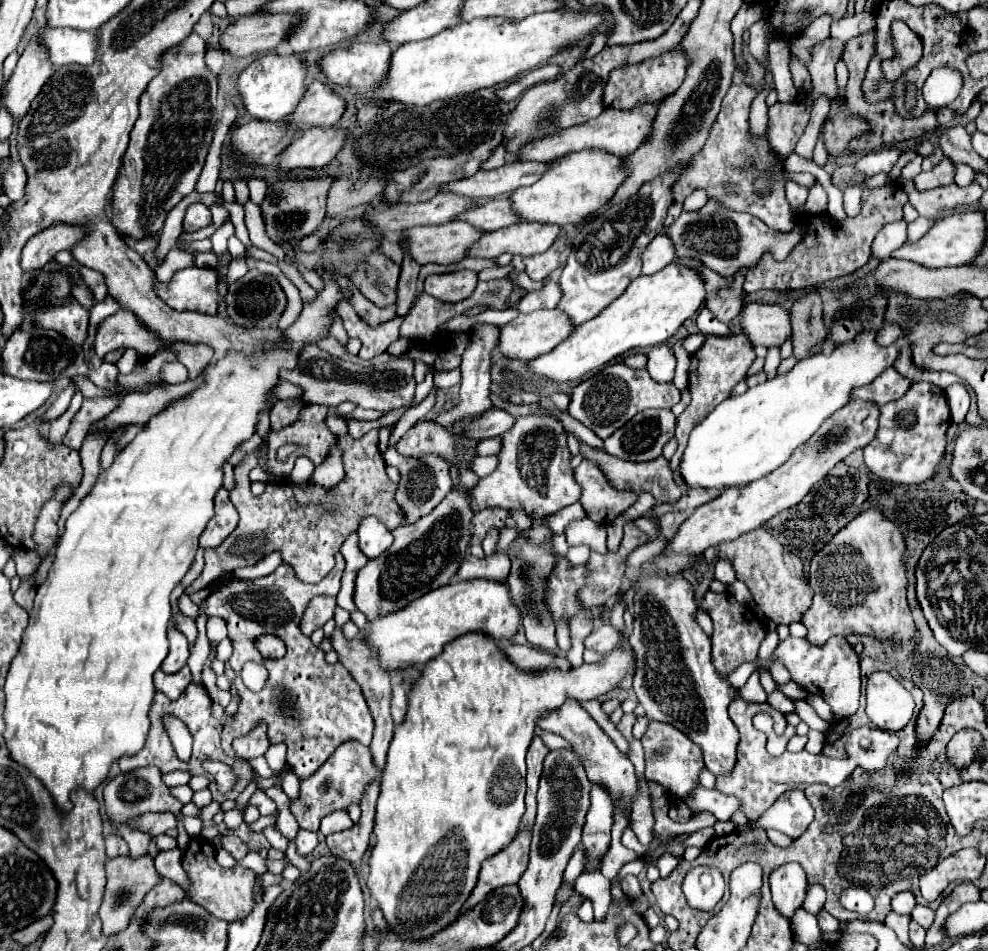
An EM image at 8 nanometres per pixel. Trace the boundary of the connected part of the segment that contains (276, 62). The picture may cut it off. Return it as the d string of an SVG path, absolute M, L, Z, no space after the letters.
M264 54L258 56L238 78L236 82L238 94L242 96L242 104L246 112L258 120L282 120L296 108L296 100L304 94L306 88L306 64L296 56L280 56L280 54Z

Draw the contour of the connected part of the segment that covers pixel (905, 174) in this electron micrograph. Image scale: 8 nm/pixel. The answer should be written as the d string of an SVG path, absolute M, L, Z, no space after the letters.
M916 156L912 162L908 162L904 168L902 168L902 178L914 178L918 172L920 172L920 164L922 164L922 156Z

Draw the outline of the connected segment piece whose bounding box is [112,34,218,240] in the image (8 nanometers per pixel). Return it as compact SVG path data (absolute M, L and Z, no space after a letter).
M198 34L188 36L180 46L168 50L162 58L160 74L148 84L140 96L140 116L130 132L130 146L122 158L122 174L114 184L112 198L112 224L132 238L146 238L152 232L158 232L166 220L166 214L188 196L202 172L208 148L214 138L216 124L216 92L218 92L218 74L210 72L204 62L206 46Z

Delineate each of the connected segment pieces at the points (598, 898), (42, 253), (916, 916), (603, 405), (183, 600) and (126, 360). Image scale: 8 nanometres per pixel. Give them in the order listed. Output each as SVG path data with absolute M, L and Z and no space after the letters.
M584 870L576 882L574 882L574 890L580 892L582 896L590 898L594 902L594 916L600 920L604 918L606 910L608 910L608 904L612 900L610 892L608 892L608 878L604 878L600 874L600 870Z
M52 224L52 228L44 228L44 232L38 232L28 240L28 244L22 250L22 270L24 270L24 284L28 284L28 272L42 268L48 264L60 250L72 250L72 246L80 240L80 228L72 224Z
M917 904L911 913L912 919L928 930L934 922L935 912L927 906Z
M622 362L606 364L604 370L590 376L588 380L574 386L570 396L568 414L588 426L598 438L612 436L618 428L622 428L634 414L646 408L672 408L680 400L680 390L674 382L656 382L650 378L646 368L632 370Z
M186 592L180 596L180 600L178 600L178 606L180 606L182 614L190 616L192 620L196 620L196 616L198 616L198 606L196 606L196 604L190 600L190 596L188 596Z
M126 348L124 354L120 356L120 360L116 362L116 368L120 370L120 374L130 374L136 364L136 358L138 358L138 352L134 348Z

